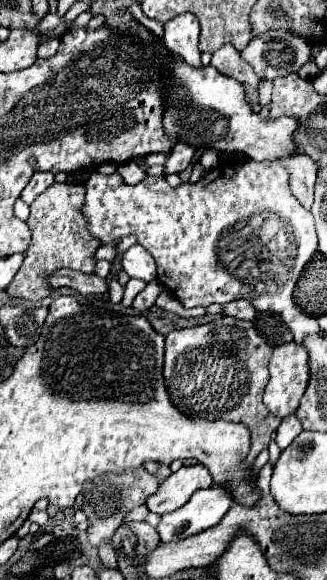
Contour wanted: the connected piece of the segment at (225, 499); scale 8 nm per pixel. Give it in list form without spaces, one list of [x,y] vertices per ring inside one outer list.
[[[213,485],[209,489],[195,491],[195,495],[183,507],[161,515],[157,533],[163,543],[177,543],[191,535],[197,535],[217,525],[231,503],[233,497],[223,487]]]

